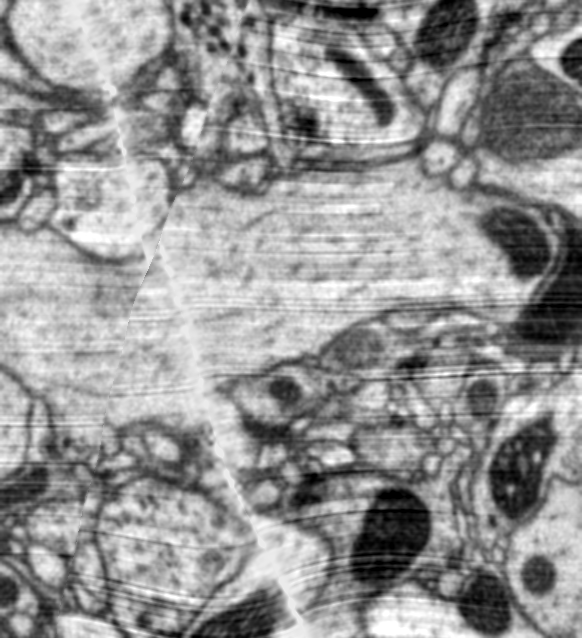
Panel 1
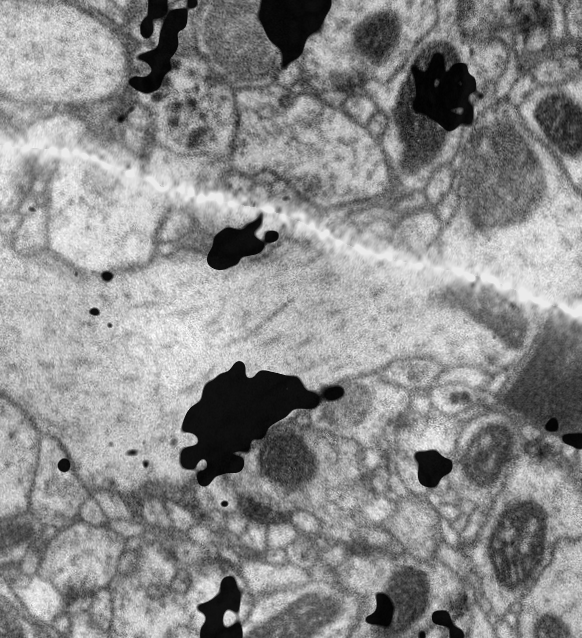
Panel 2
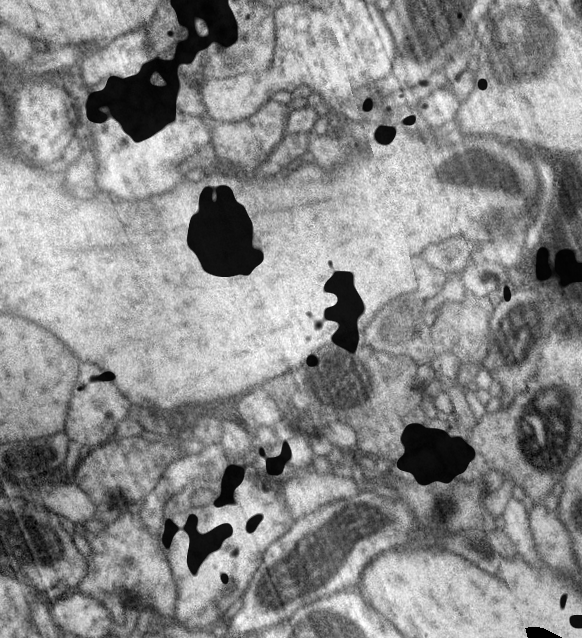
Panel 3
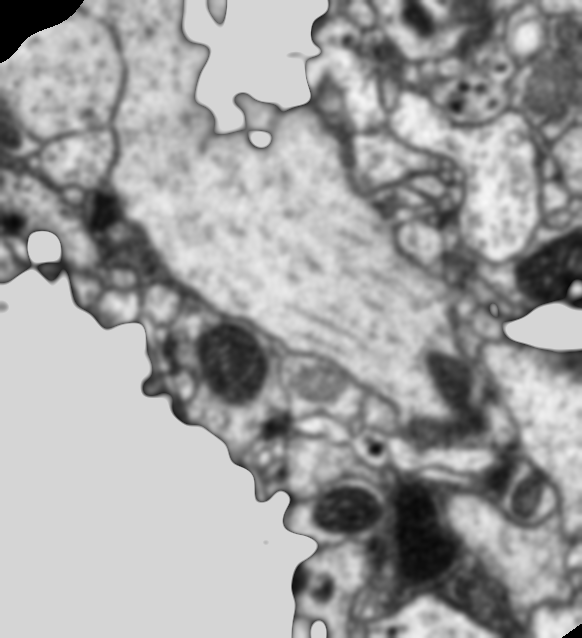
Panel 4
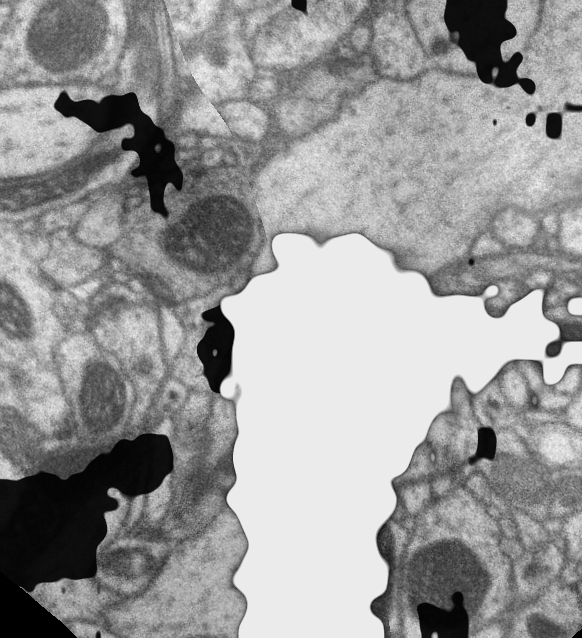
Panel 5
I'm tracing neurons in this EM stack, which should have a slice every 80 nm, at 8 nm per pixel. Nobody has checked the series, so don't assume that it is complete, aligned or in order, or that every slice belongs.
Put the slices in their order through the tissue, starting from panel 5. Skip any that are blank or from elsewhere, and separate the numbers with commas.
5, 4, 3, 2, 1

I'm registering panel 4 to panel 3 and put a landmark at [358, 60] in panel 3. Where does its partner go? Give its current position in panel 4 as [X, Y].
[491, 230]

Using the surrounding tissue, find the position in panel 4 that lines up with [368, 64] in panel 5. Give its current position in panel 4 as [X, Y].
[96, 188]

